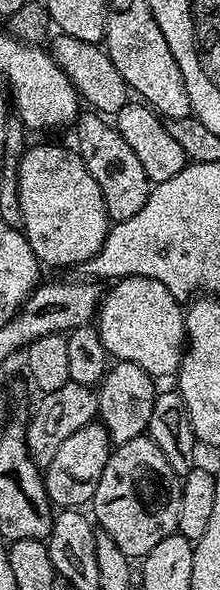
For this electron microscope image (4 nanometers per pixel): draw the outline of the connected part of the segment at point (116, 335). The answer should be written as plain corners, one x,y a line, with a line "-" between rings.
126,276
109,288
103,293
98,309
102,346
106,346
109,357
116,362
125,360
134,363
153,378
175,377
186,347
185,309
181,301
170,294
162,282
154,282
154,278

